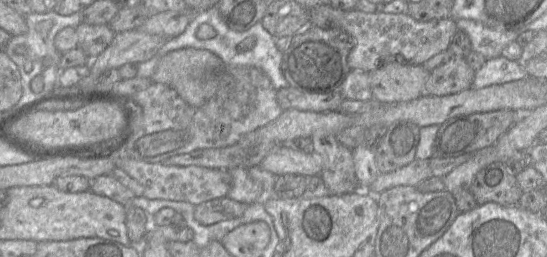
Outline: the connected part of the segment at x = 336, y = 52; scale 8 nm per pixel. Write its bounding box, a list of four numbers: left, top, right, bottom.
[281,25,353,94]

